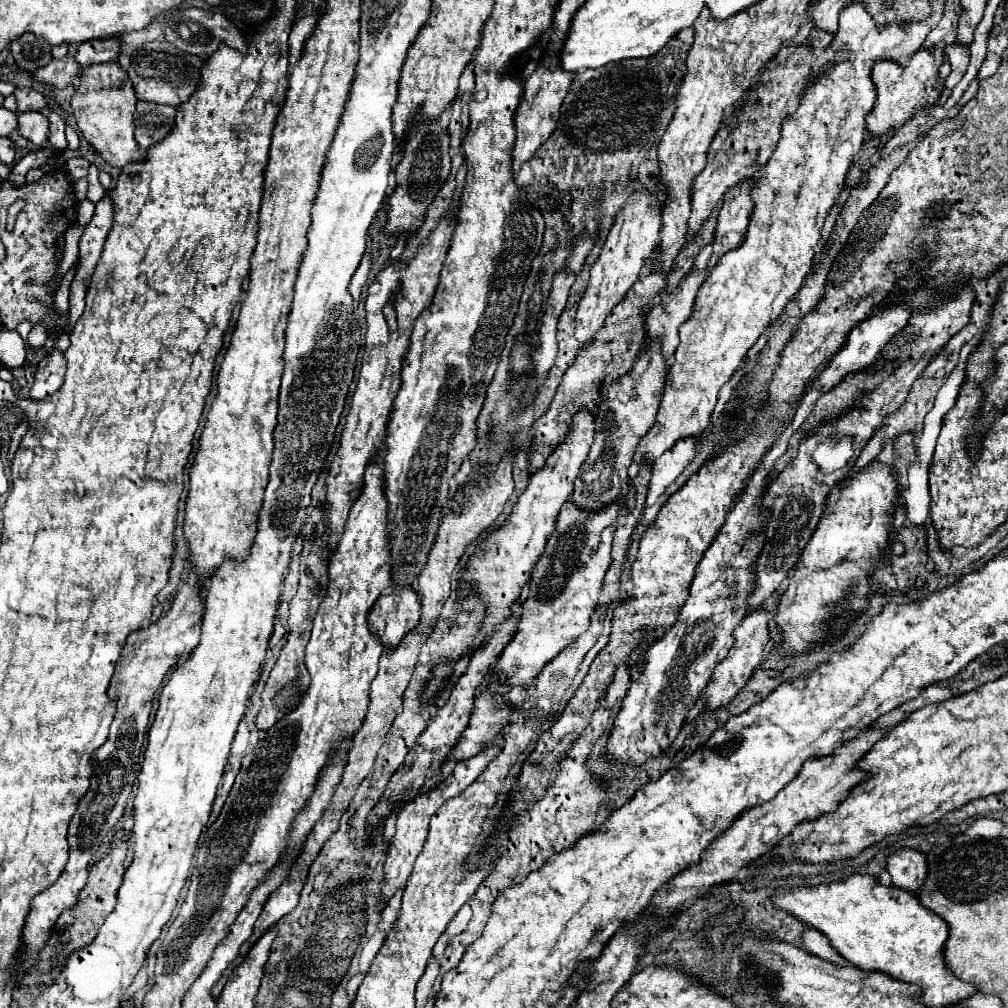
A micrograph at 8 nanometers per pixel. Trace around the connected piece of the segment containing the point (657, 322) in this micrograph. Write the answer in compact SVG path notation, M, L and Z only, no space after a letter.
M712 244L710 246L704 246L704 250L696 256L694 260L694 266L690 268L690 272L680 280L678 288L666 296L666 300L658 306L654 306L654 310L650 310L650 314L646 316L646 332L650 338L660 338L662 340L662 352L664 352L664 358L666 362L670 364L672 358L674 358L674 350L678 346L678 328L682 322L686 322L686 318L690 318L692 314L692 306L694 306L694 298L696 298L696 292L698 292L698 286L702 286L702 282L706 280L706 274L708 274L708 260L712 256Z

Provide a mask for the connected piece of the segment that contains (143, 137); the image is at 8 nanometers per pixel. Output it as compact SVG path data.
M138 102L134 112L134 128L136 128L136 142L142 150L148 150L156 142L164 140L176 122L176 108L162 106L152 102Z

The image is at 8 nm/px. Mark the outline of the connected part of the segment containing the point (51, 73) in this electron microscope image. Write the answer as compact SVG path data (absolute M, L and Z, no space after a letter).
M72 46L68 50L66 58L52 60L48 66L38 68L30 74L34 80L38 80L42 84L48 84L54 88L66 88L68 84L74 82L74 78L80 78L80 74L82 74L82 66L74 60L74 56L76 56L76 46Z

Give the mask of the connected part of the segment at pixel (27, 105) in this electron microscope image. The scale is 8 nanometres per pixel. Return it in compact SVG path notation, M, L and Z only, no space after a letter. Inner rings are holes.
M18 88L14 92L16 100L18 100L18 112L30 112L30 110L42 110L46 106L46 100L40 92L36 90L26 90L26 88Z

